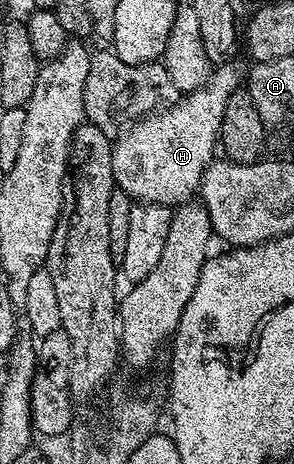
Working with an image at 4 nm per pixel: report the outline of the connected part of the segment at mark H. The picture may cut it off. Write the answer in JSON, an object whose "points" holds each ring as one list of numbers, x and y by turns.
{"points":[[232,64,217,65,212,71,210,81,202,88,187,91,181,97,184,99,174,103,169,110,157,108,131,123,115,139,112,148,112,175,116,181,116,189,126,192,128,197,136,202,153,202,175,208,189,201,197,193,206,168,217,157,220,125,226,112,226,100,230,100,233,92,241,89,241,86,241,71,239,74]]}

